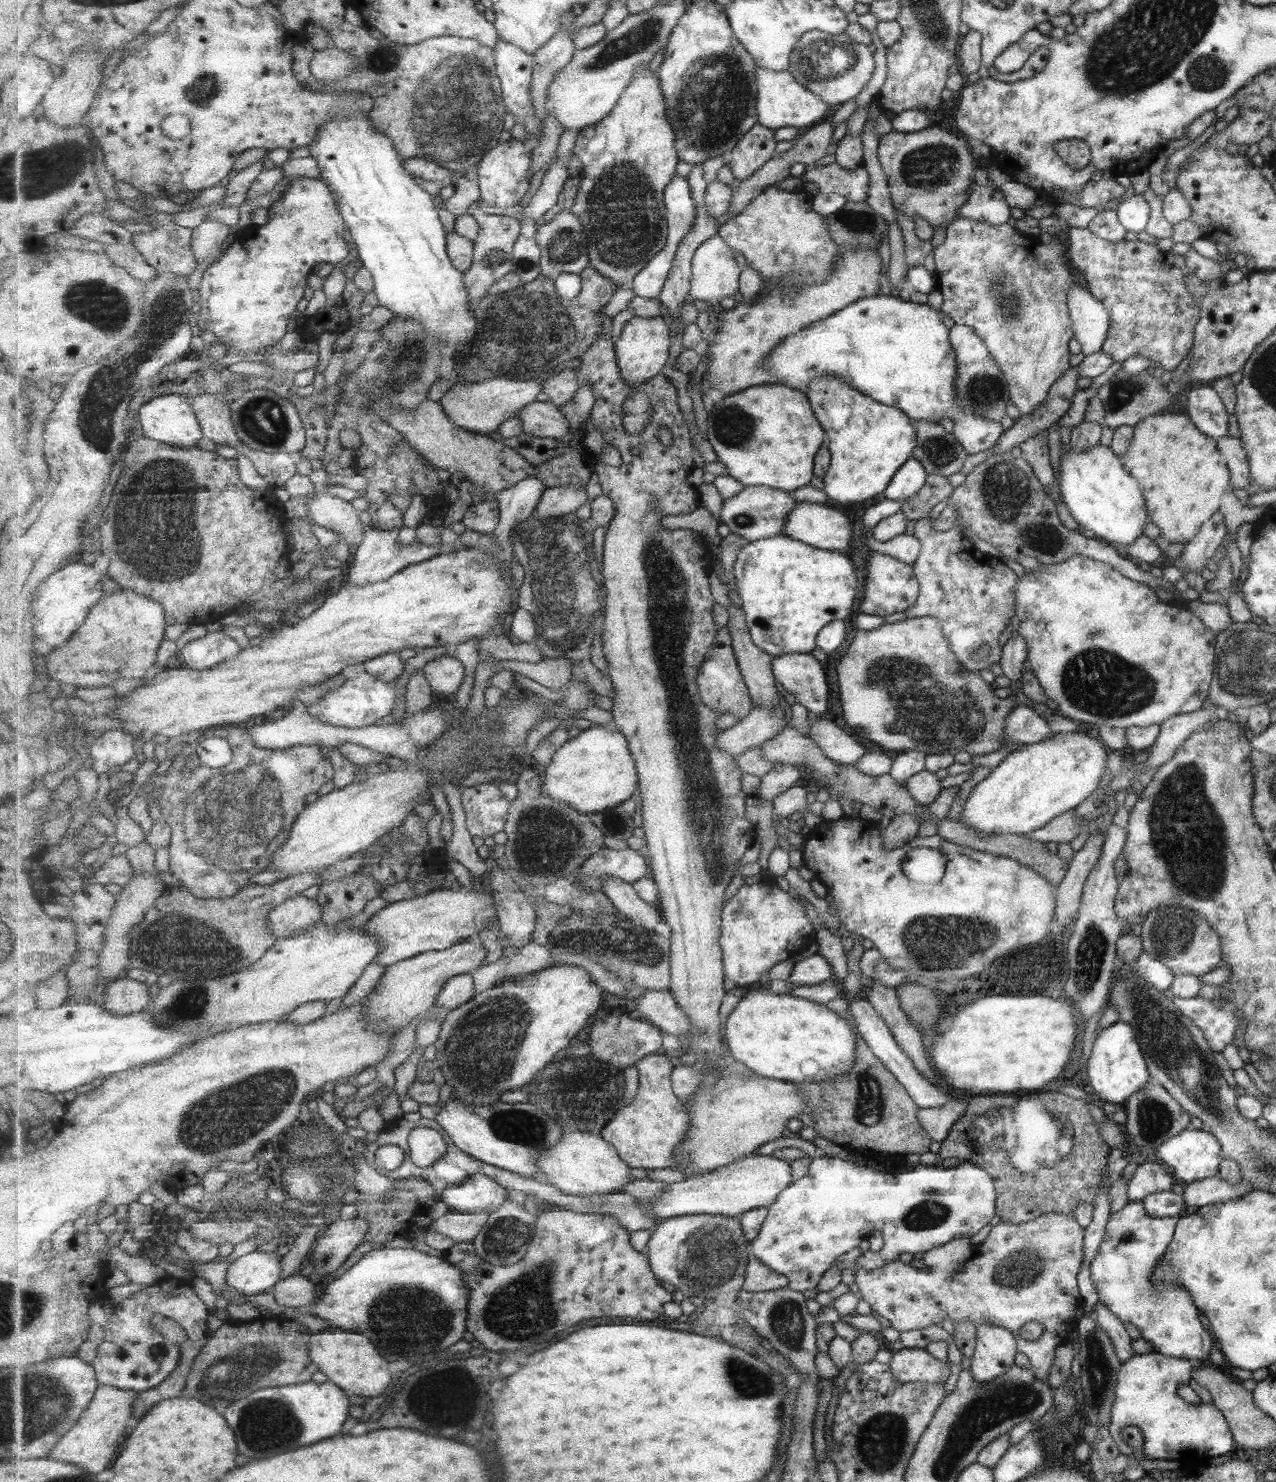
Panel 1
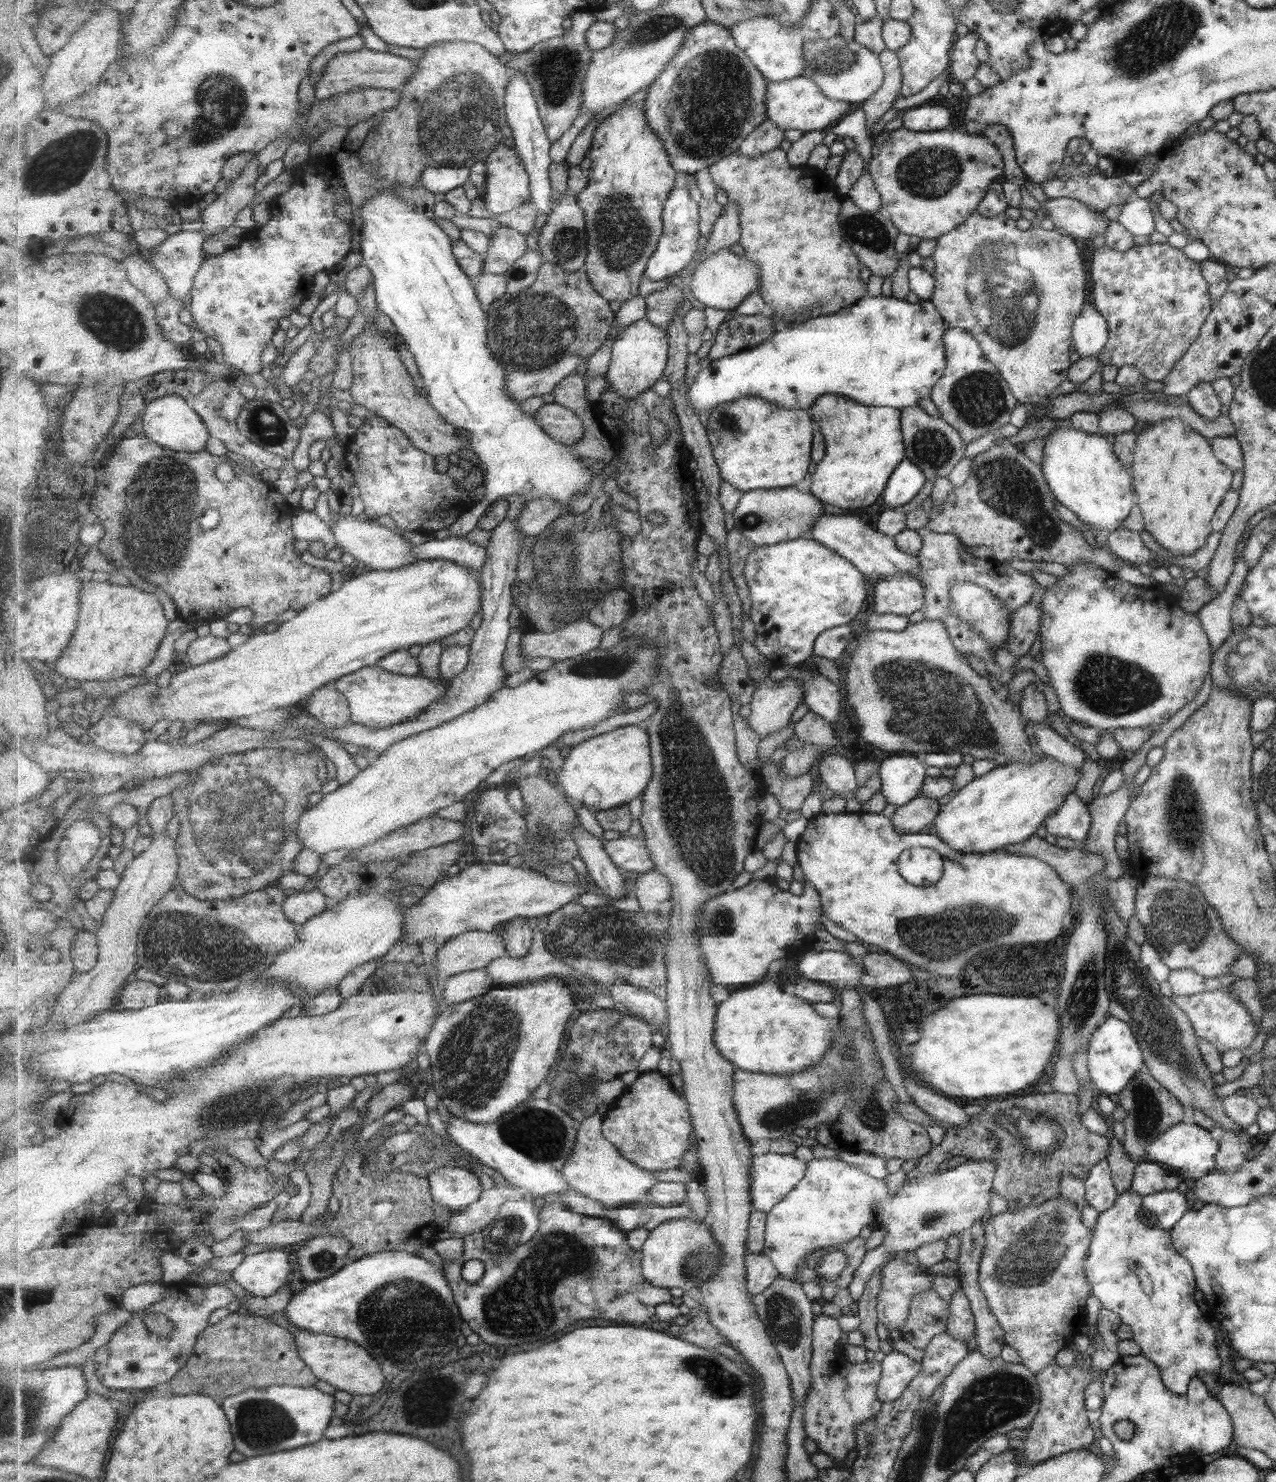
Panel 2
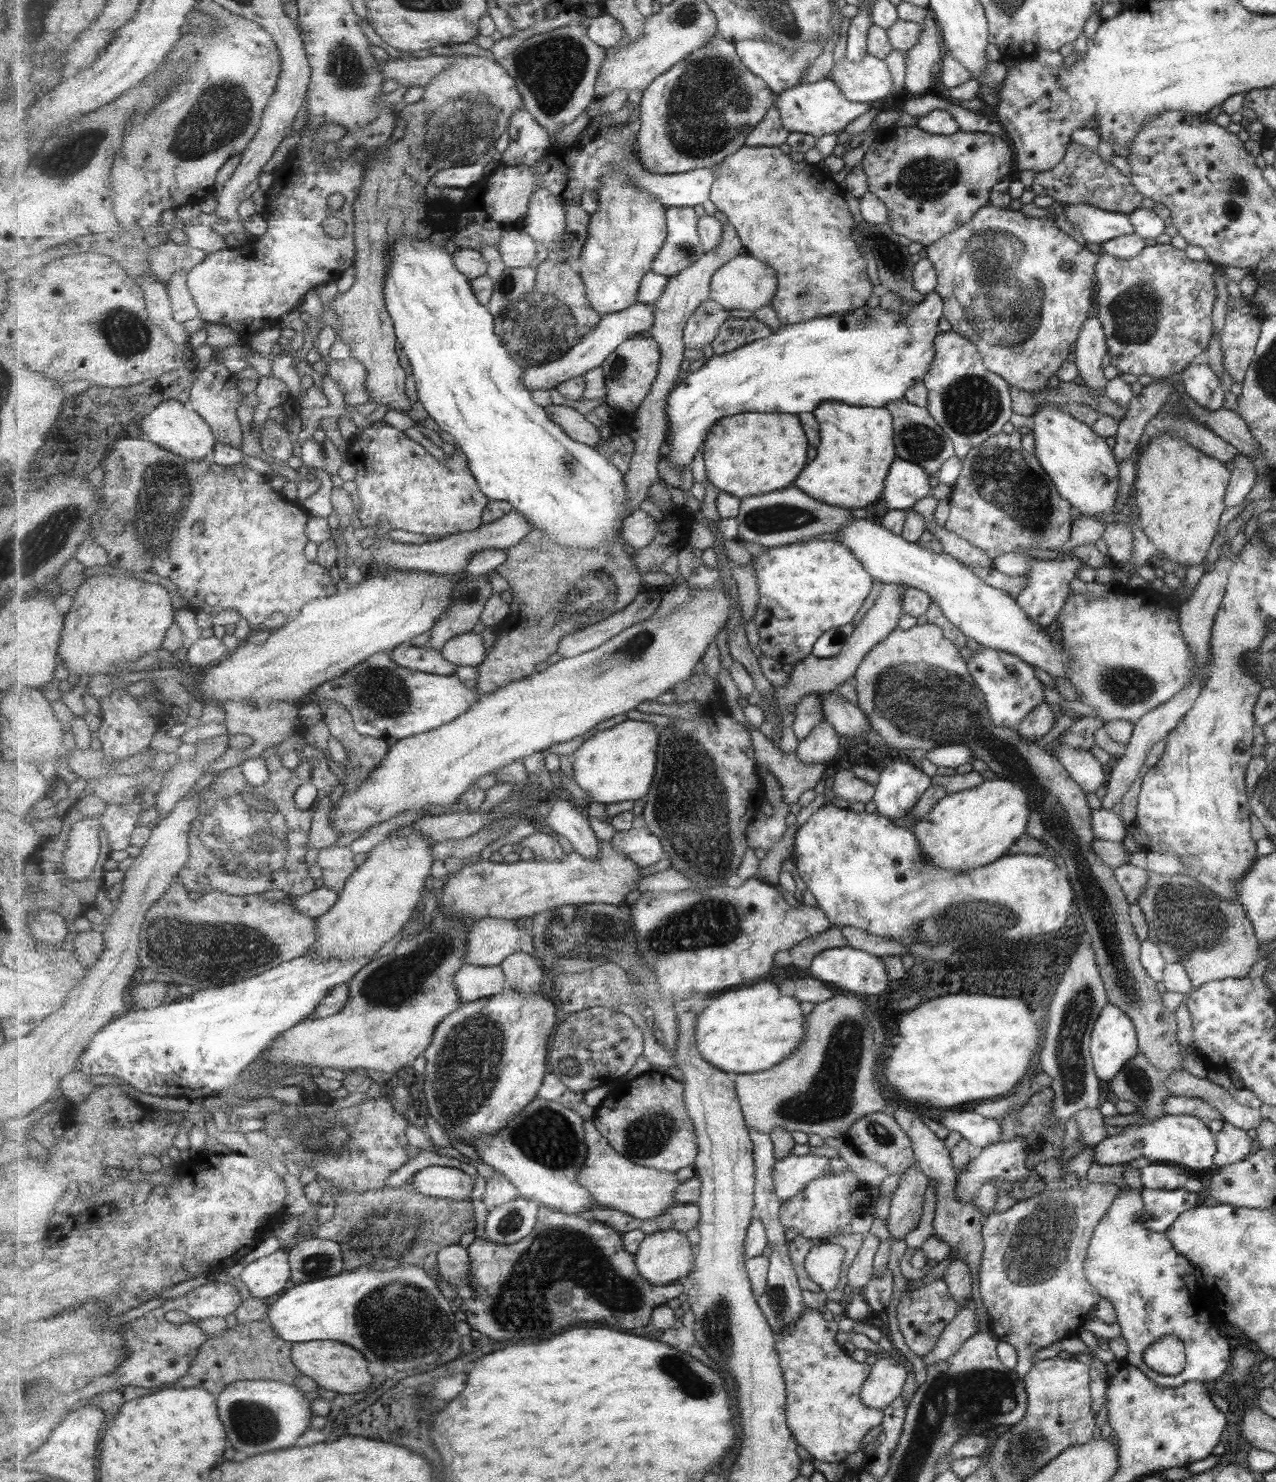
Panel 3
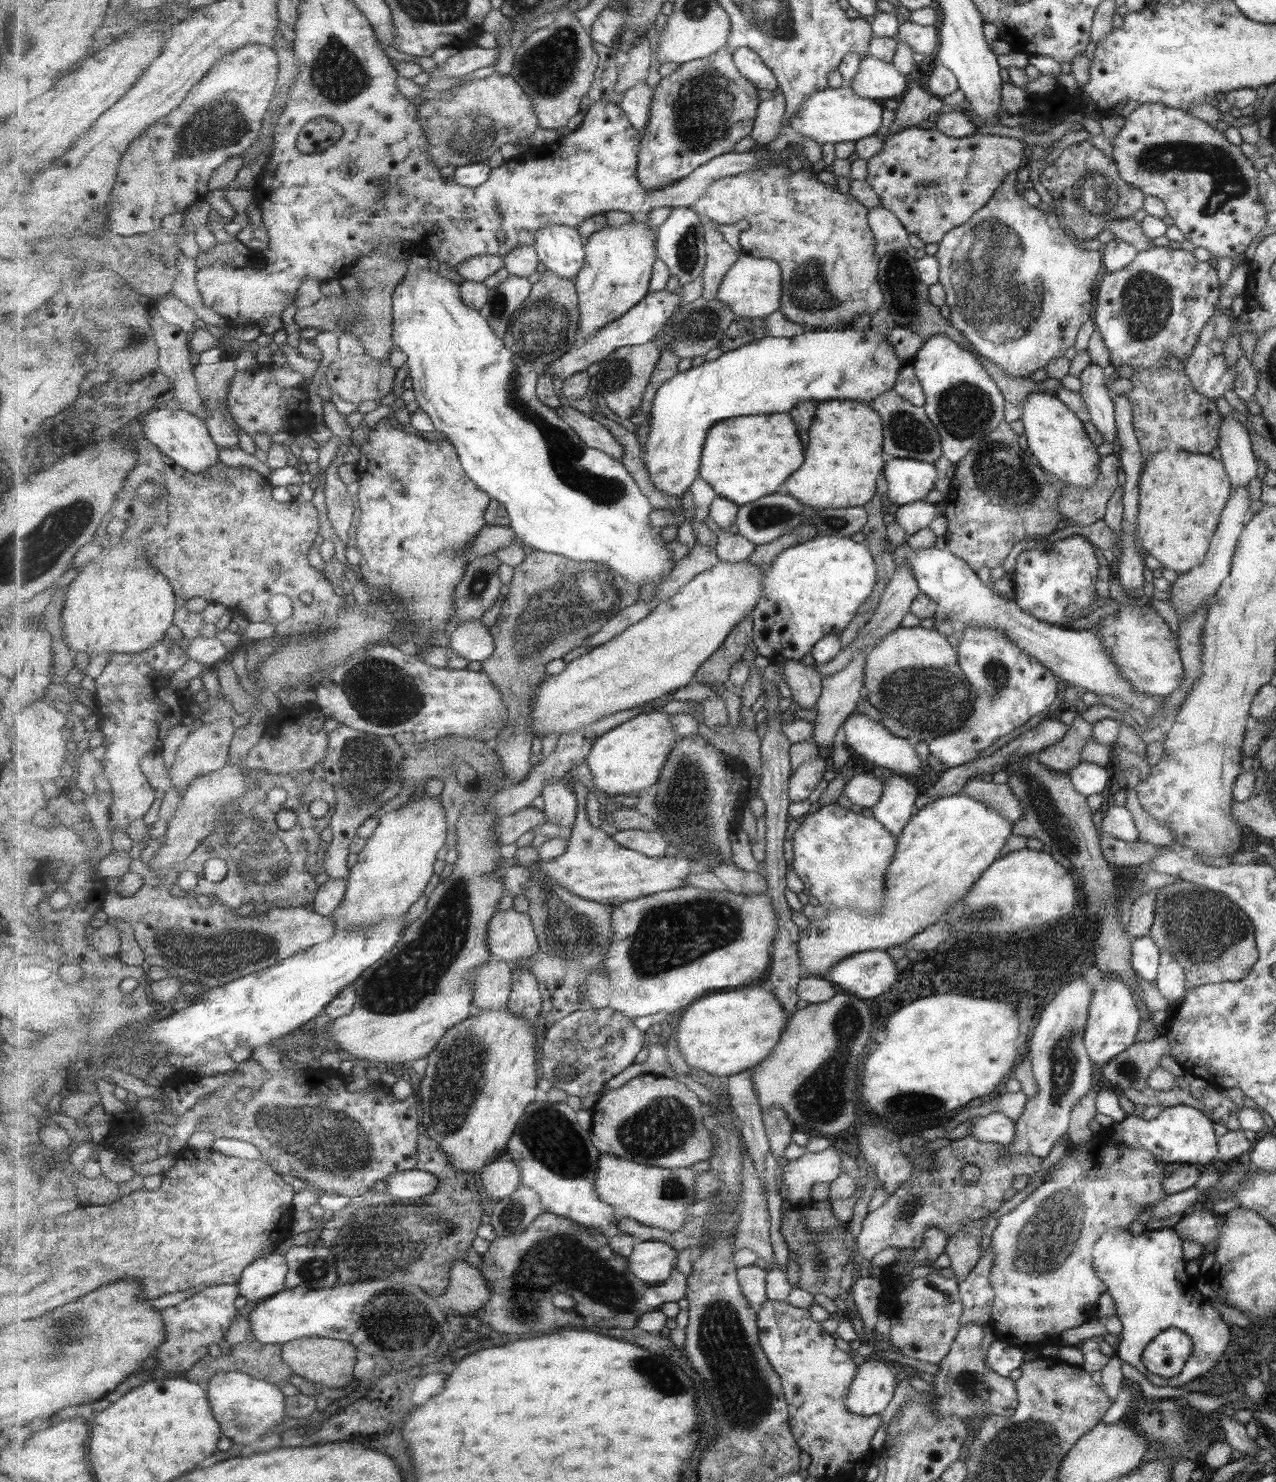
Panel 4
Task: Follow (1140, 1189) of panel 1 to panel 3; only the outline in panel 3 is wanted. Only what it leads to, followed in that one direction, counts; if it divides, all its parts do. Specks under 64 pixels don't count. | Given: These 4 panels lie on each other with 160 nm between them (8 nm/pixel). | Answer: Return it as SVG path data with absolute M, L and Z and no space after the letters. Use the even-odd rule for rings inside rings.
M1149 1164L1139 1170L1144 1190L1176 1190L1184 1188L1188 1178L1181 1167Z

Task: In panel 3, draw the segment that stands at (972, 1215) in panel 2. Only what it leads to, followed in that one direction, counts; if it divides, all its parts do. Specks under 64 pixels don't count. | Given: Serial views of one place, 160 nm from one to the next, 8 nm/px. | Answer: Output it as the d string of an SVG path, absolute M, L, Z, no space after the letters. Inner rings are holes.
M1015 1137L1015 1139L1003 1143L995 1143L983 1147L978 1157L973 1158L967 1165L955 1173L955 1199L957 1202L967 1204L972 1202L975 1193L979 1188L983 1187L989 1181L1002 1178L1005 1183L1021 1182L1025 1180L1025 1176L1029 1174L1026 1169L1026 1158L1029 1154L1029 1147L1025 1147L1023 1137ZM849 1170L839 1174L821 1174L804 1192L782 1204L780 1219L785 1230L794 1230L816 1242L824 1234L848 1231L852 1218L861 1213L861 1200L866 1193L865 1186L860 1185Z

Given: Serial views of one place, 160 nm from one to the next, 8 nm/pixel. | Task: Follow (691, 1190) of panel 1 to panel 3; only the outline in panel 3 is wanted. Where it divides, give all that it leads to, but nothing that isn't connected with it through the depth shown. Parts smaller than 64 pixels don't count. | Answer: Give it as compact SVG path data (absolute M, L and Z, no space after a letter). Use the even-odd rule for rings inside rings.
M792 1154L777 1159L772 1171L778 1199L784 1203L801 1194L811 1182L818 1180L825 1169L828 1169L828 1158L823 1156L813 1156L813 1154L795 1156Z

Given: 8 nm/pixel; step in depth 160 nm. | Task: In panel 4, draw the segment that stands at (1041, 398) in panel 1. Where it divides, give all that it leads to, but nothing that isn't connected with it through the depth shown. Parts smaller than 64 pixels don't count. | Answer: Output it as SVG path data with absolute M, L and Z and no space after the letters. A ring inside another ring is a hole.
M1007 174L1005 181L1001 183L1000 190L997 190L992 198L989 200L988 205L978 210L977 213L972 215L968 222L962 226L957 226L956 229L949 230L944 237L938 242L937 251L934 257L938 262L938 284L944 288L945 304L949 307L949 322L955 330L959 330L965 337L965 340L970 342L970 345L976 350L983 358L986 358L993 364L1000 366L1007 374L1015 377L1029 378L1035 370L1046 368L1049 361L1056 360L1056 358L1063 357L1065 350L1069 346L1073 346L1075 336L1081 328L1083 322L1087 322L1091 318L1091 302L1093 302L1093 280L1101 268L1102 256L1099 256L1100 250L1089 251L1087 249L1077 248L1065 234L1063 230L1059 230L1057 220L1047 222L1047 216L1041 212L1041 209L1031 208L1023 202L1021 192L1015 192L1015 176L1017 174Z

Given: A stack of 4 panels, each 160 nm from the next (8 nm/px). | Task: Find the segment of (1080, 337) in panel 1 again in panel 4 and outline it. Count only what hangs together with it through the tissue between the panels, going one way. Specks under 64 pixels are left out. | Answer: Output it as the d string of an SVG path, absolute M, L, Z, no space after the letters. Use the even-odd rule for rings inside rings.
M1094 362L1081 370L1078 376L1080 388L1077 393L1084 401L1084 405L1090 414L1089 422L1095 426L1095 430L1103 436L1103 442L1115 444L1116 450L1116 426L1114 425L1114 408L1112 399L1109 398L1107 387L1103 385L1103 369Z

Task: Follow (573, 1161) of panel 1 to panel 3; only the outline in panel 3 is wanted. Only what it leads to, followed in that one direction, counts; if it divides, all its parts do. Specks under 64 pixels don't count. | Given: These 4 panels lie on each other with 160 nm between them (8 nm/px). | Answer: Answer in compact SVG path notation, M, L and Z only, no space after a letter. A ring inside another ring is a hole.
M595 1113L585 1120L585 1133L589 1144L589 1156L579 1172L579 1180L589 1190L592 1198L610 1209L625 1211L635 1218L650 1219L659 1216L664 1210L675 1204L675 1193L683 1182L677 1180L674 1173L648 1166L641 1166L631 1158L619 1154L608 1139L595 1126Z

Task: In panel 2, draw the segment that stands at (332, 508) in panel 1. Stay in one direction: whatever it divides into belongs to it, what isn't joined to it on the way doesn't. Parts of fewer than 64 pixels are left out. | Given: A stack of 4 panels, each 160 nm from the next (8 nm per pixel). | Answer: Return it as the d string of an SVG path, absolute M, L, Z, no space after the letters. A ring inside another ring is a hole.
M350 513L337 518L331 514L331 520L334 520L332 533L335 535L339 548L373 570L393 570L421 561L412 552L413 545L398 530L381 526L365 516L352 516Z

